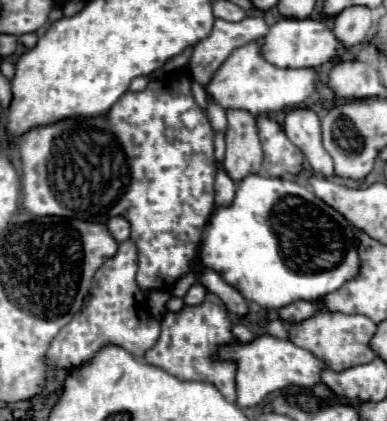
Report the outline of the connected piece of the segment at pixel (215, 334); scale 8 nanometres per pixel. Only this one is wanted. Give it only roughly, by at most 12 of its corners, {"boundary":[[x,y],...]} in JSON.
{"boundary":[[211,292],[167,312],[145,362],[179,380],[215,384],[235,402],[239,342],[225,304]]}

